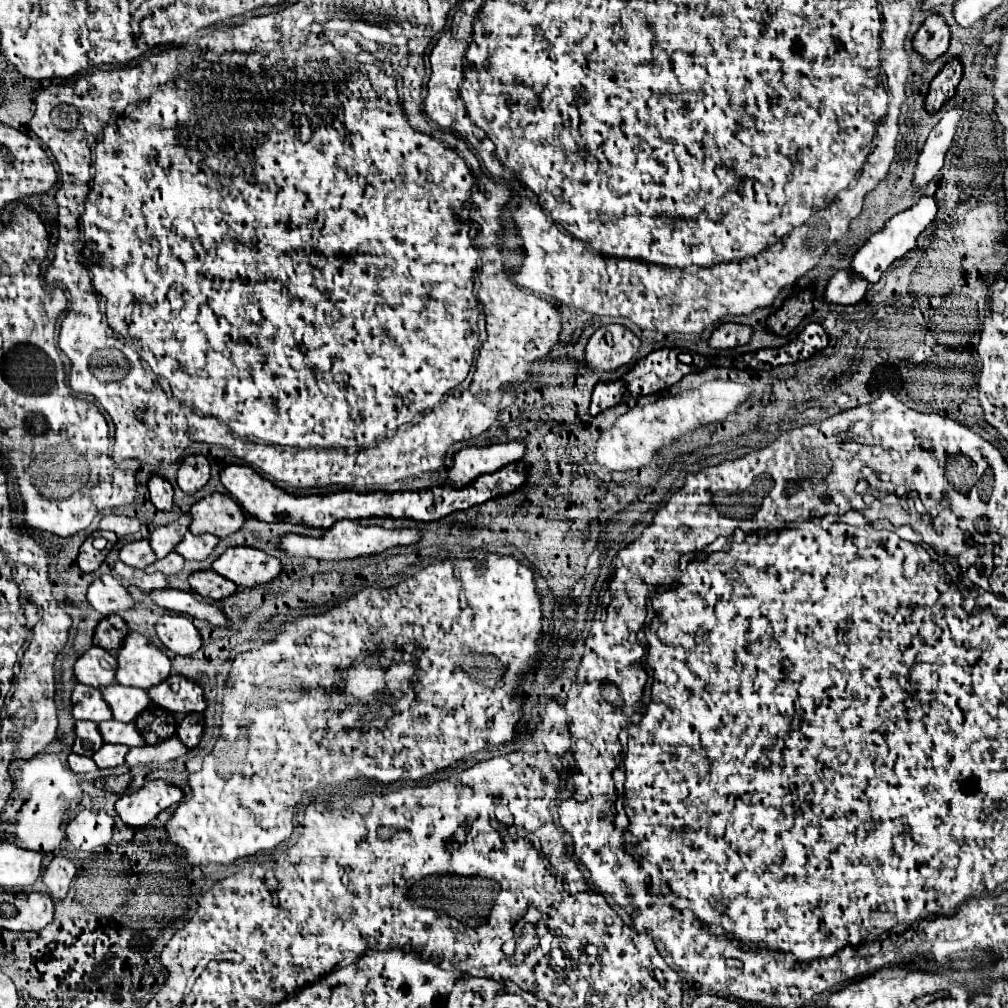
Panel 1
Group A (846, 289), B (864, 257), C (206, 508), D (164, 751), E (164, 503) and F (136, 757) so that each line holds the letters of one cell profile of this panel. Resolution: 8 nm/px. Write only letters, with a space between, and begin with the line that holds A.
A
B
C
D F
E

